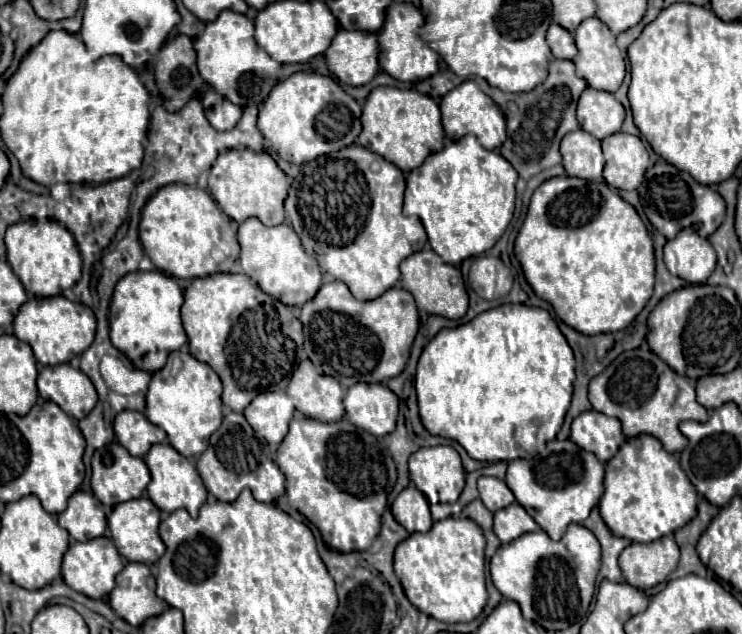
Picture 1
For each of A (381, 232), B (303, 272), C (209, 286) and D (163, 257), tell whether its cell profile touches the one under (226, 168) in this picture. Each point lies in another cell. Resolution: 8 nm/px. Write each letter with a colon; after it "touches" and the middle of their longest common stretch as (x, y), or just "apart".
A: touches (285, 199)
B: touches (262, 221)
C: apart
D: touches (220, 208)

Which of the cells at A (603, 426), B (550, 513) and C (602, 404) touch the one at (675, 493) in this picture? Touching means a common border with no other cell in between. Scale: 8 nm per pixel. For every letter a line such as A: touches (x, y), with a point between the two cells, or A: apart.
A: touches (616, 452)
B: touches (603, 486)
C: touches (657, 438)

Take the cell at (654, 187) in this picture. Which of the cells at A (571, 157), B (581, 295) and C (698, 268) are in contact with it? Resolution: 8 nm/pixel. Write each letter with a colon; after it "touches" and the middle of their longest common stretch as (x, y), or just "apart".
A: apart
B: touches (645, 220)
C: touches (691, 228)

